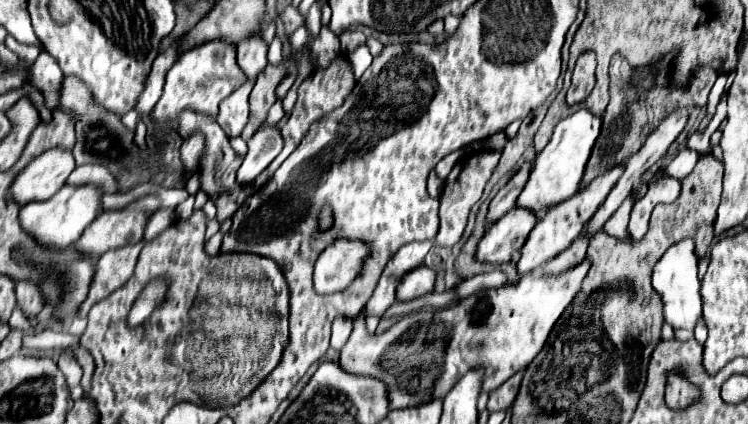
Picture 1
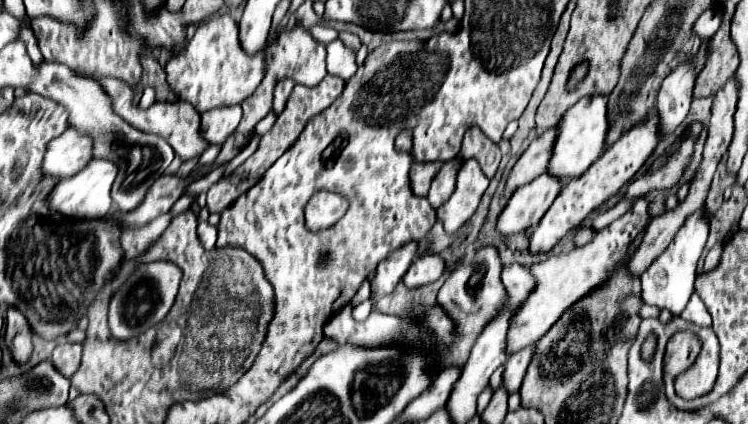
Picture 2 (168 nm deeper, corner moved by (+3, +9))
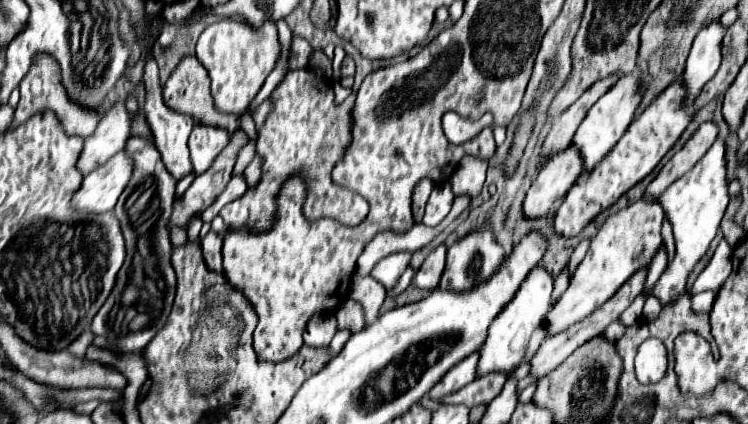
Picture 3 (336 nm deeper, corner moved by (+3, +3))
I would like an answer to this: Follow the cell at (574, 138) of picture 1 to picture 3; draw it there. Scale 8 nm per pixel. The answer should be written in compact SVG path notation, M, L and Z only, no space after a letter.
M628 75L624 79L620 79L608 93L604 93L588 111L588 115L584 117L584 121L580 123L574 139L572 139L572 147L582 155L584 161L584 173L594 169L596 163L600 163L610 151L612 147L620 141L620 137L624 135L624 131L628 129L628 125L632 123L632 115L638 107L640 101L640 81L634 75Z

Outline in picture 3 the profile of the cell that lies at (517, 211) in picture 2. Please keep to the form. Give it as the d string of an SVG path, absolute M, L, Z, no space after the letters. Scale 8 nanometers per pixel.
M568 147L566 151L560 151L556 153L538 173L538 177L532 181L526 197L524 197L524 203L522 203L522 213L524 217L528 219L534 219L534 217L544 217L548 213L554 211L554 203L558 207L558 203L564 199L564 195L568 193L568 189L574 185L574 181L578 179L582 171L582 159L580 155L576 155L576 151L572 151L572 147Z

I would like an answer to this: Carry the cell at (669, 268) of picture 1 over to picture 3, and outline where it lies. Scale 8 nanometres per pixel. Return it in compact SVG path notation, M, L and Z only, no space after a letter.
M716 139L714 145L708 149L708 153L694 165L694 169L688 171L686 175L682 175L678 181L674 181L664 191L664 195L658 199L660 205L664 207L666 215L670 217L670 223L674 229L674 239L676 239L676 253L674 253L674 259L664 269L664 273L660 275L660 279L654 283L654 287L650 291L642 291L632 301L632 305L620 315L624 325L632 325L642 317L642 307L650 295L656 297L662 305L672 305L678 297L682 297L686 293L688 275L694 269L694 265L700 261L700 257L708 251L708 247L718 231L718 225L724 217L728 199L730 199L724 165L726 165L724 143L722 143L722 139Z

